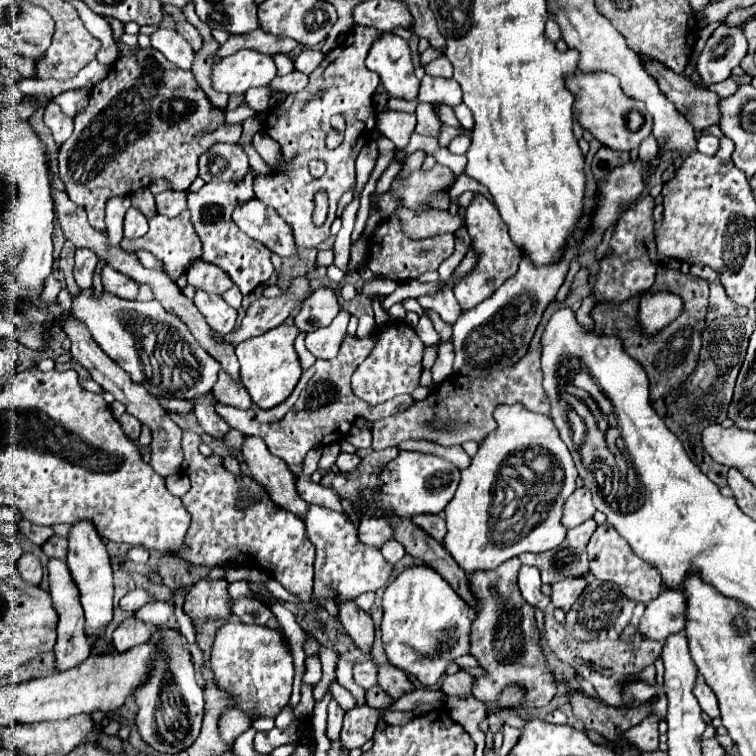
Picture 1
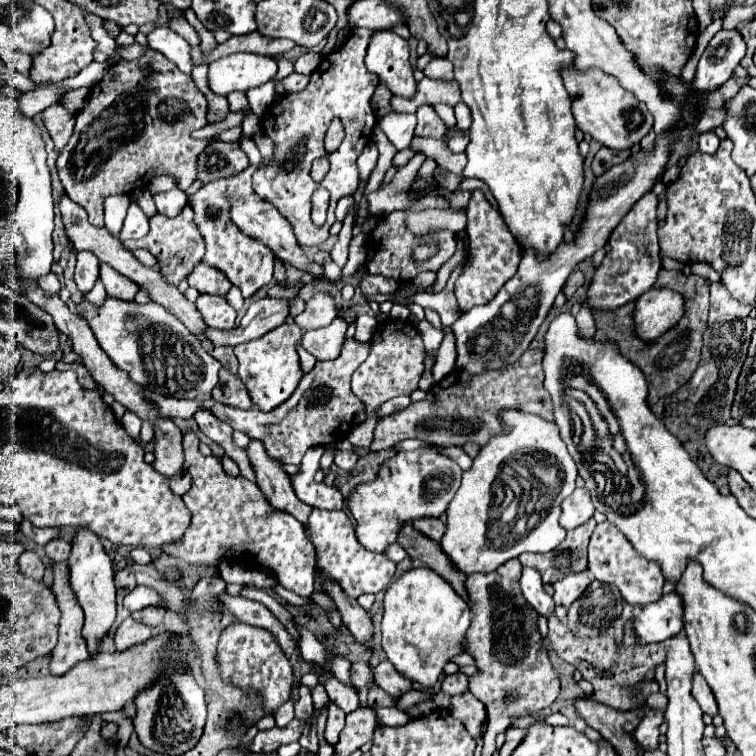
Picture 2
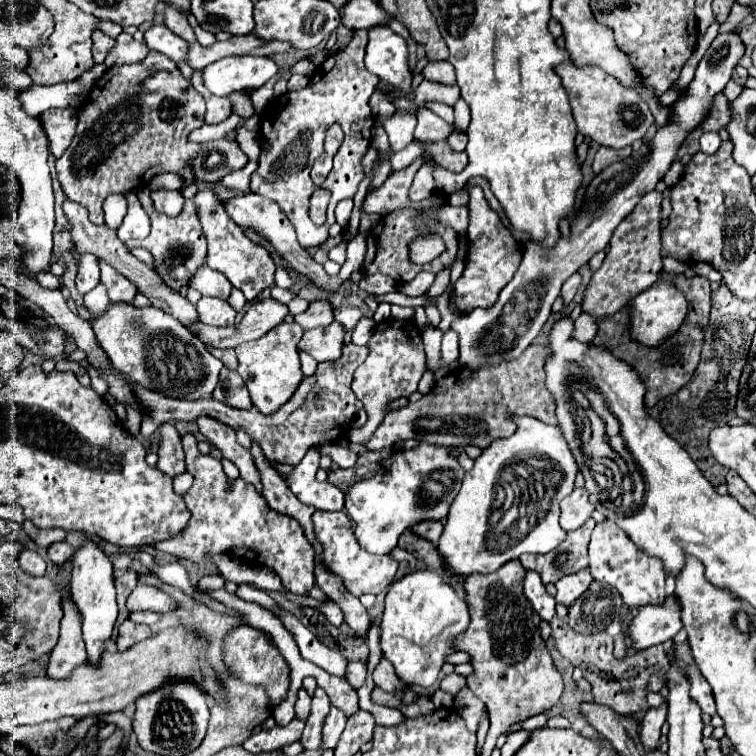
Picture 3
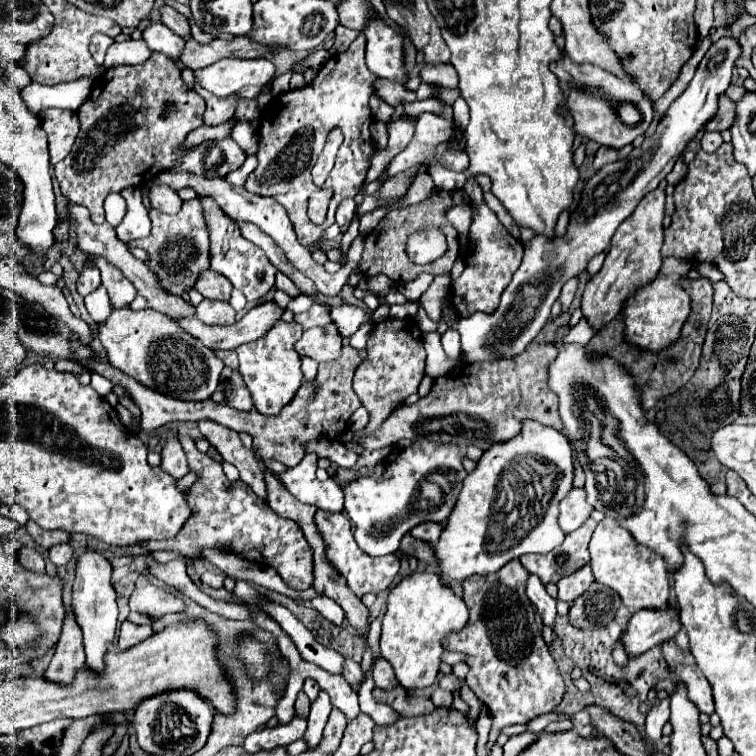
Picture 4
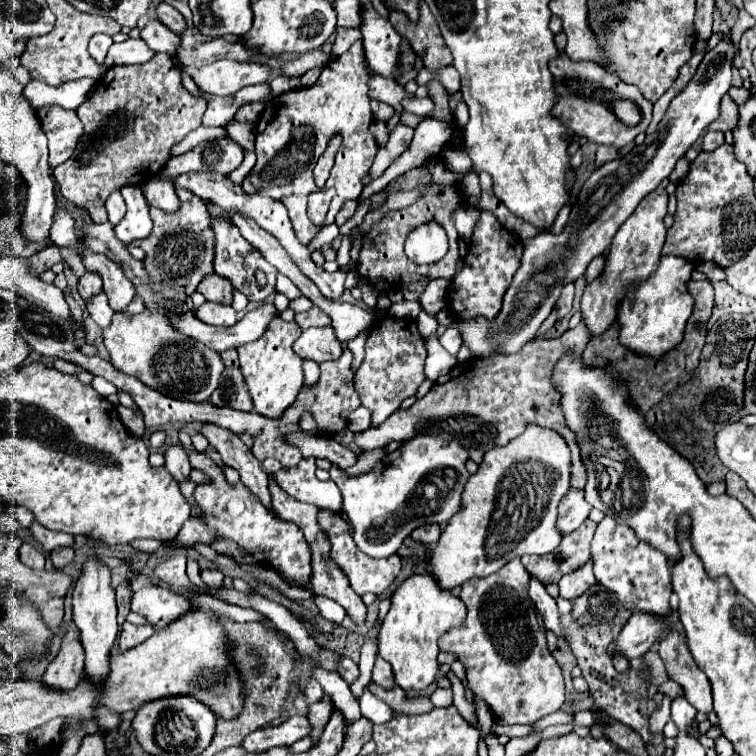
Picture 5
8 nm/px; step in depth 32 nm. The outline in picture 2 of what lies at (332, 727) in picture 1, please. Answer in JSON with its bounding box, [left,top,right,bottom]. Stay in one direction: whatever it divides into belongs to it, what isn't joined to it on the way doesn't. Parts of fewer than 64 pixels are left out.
[324,702,344,744]

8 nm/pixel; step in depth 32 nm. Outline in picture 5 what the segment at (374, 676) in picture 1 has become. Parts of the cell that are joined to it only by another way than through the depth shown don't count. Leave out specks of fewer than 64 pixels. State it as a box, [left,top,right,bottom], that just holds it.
[338,658,360,684]

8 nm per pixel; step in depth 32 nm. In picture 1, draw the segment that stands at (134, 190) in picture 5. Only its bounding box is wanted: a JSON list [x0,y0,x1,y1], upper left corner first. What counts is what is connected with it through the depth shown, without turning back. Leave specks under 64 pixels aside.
[124,208,148,238]

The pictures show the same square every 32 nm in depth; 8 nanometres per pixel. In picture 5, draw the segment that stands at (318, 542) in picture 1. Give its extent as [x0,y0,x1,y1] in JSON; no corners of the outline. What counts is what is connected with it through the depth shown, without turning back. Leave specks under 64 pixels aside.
[318,510,400,596]

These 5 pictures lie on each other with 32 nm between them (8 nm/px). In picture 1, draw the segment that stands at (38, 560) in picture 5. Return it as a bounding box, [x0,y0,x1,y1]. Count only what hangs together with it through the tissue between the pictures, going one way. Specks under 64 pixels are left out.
[18,552,42,586]

